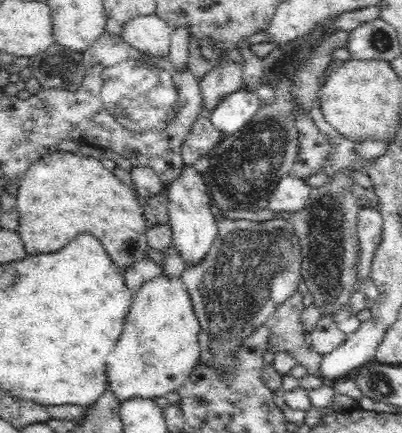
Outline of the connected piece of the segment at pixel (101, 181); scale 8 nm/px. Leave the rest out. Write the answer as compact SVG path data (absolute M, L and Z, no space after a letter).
M60 151L32 163L20 182L16 205L19 214L18 236L21 238L27 255L52 254L76 238L76 234L88 232L103 243L111 261L125 270L140 260L147 258L147 236L143 210L136 199L136 193L124 185L113 173L105 169L98 158L84 157L80 153L69 154Z

